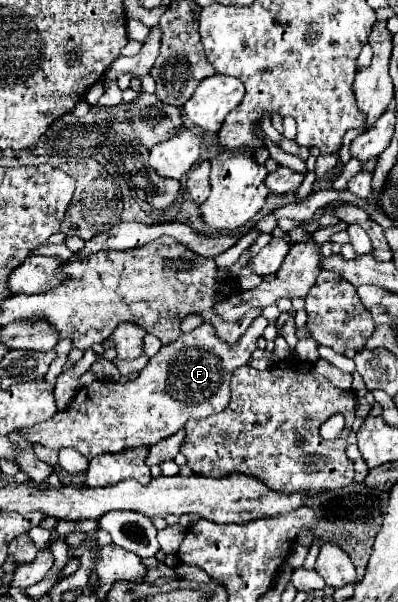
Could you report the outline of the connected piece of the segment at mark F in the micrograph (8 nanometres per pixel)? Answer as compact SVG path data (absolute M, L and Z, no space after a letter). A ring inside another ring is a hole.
M257 317L235 345L227 345L215 335L211 325L203 323L183 333L171 345L161 347L135 381L93 381L91 387L81 389L67 409L25 429L29 443L51 449L71 447L87 459L103 453L117 453L127 447L151 447L183 429L187 421L209 417L229 405L231 375L237 367L249 363L251 353L257 349L257 339L267 325L267 319Z

